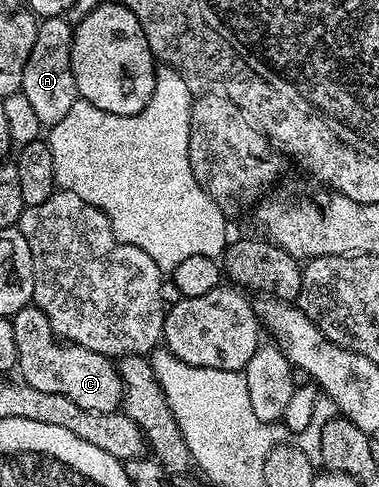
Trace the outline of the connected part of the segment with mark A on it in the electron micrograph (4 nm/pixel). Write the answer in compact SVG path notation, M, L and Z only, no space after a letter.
M64 16L47 17L38 24L35 47L31 47L31 55L27 55L27 67L23 67L20 93L31 102L42 127L59 123L59 119L63 119L63 115L67 115L67 111L71 111L79 100L71 67L74 26L68 25L65 20Z

